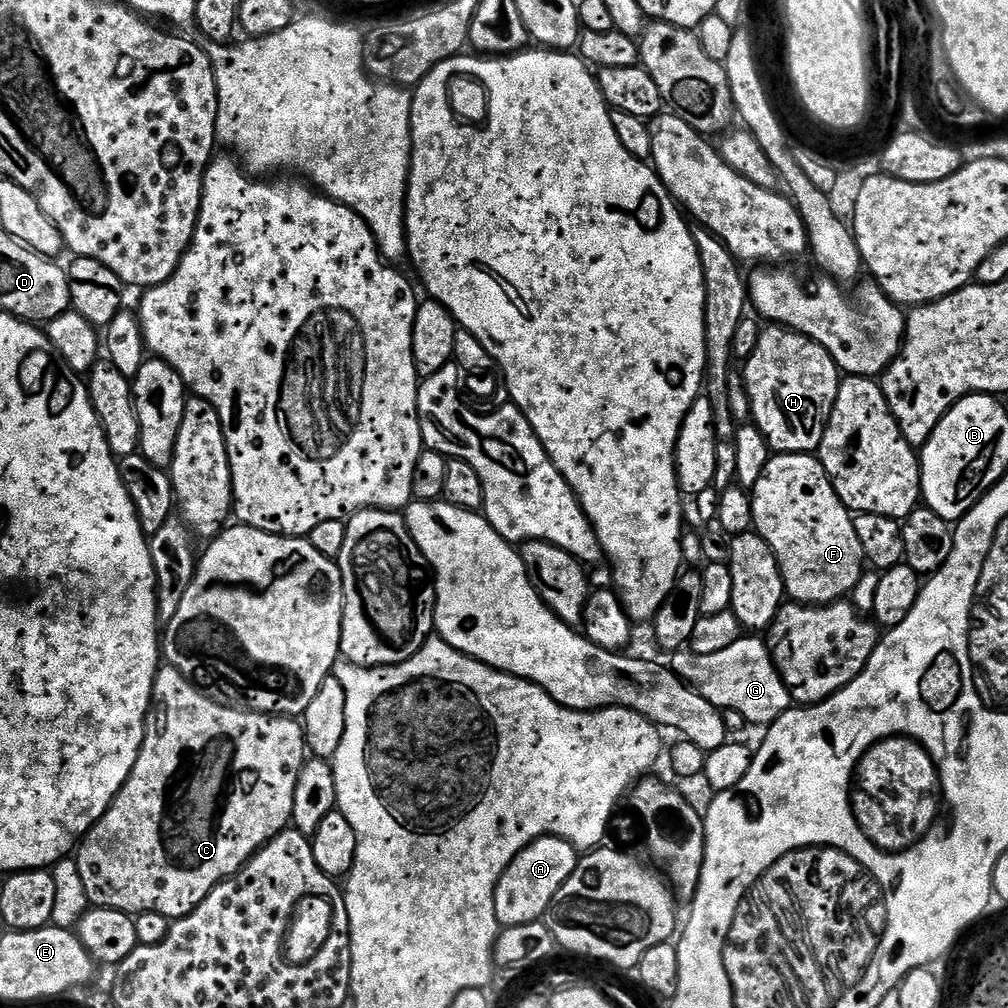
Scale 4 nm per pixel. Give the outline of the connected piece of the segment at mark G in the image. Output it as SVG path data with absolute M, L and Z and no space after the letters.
M756 634L741 635L739 640L714 654L699 655L691 650L671 653L670 667L685 684L700 692L706 702L728 714L737 712L752 724L773 724L794 704L768 652L767 643Z

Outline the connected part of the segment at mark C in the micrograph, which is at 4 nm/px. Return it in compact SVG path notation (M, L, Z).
M160 667L156 671L152 706L148 709L148 724L144 727L144 741L142 750L138 754L138 762L134 762L134 770L130 770L130 778L126 778L122 790L116 795L104 817L97 824L92 825L88 835L81 839L74 856L78 874L82 878L82 886L86 886L89 905L126 912L133 918L139 916L141 912L157 912L171 921L180 920L186 914L193 912L204 901L206 894L214 890L214 886L218 886L235 872L242 870L259 848L270 843L279 832L283 832L291 825L294 786L298 786L298 774L302 770L305 759L304 726L299 719L290 716L266 716L263 712L250 712L227 704L219 704L218 701L211 700L206 693L201 692L177 668Z

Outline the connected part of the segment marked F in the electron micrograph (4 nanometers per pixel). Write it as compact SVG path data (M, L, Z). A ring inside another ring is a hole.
M785 452L771 457L762 478L751 488L752 522L757 536L768 543L780 567L784 591L797 604L835 604L843 601L866 571L862 542L854 531L853 513L838 498L826 470L815 455Z

